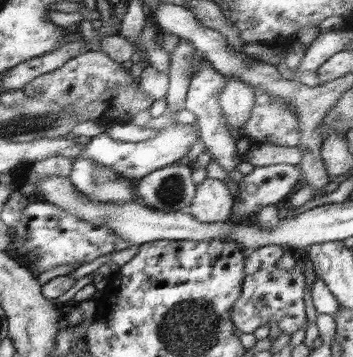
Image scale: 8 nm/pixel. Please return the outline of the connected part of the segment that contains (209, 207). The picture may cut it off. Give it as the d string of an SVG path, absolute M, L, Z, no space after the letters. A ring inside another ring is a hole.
M205 178L196 184L196 194L186 210L200 223L225 223L234 211L234 197L224 181Z

